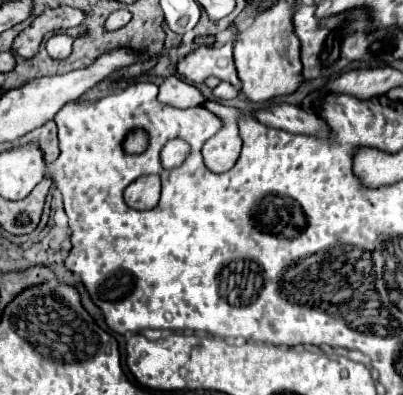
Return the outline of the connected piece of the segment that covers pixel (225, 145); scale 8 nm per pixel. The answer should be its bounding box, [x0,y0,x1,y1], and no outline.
[204,101,242,173]

